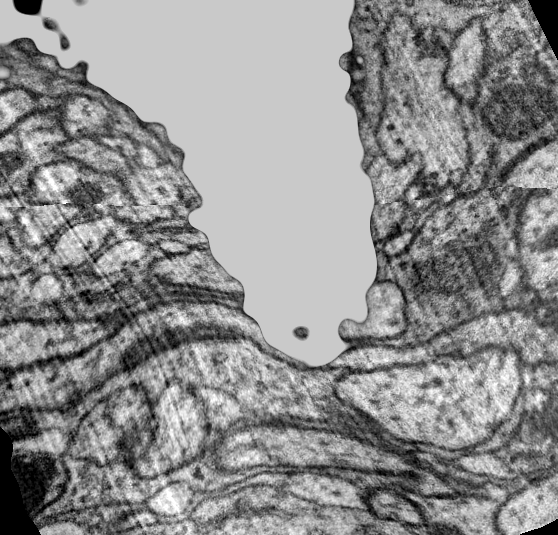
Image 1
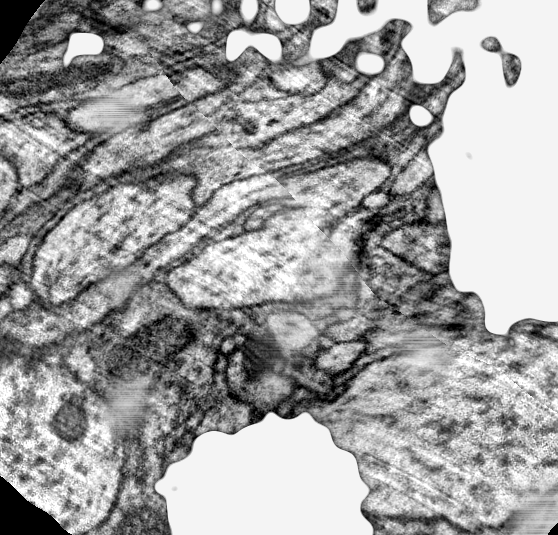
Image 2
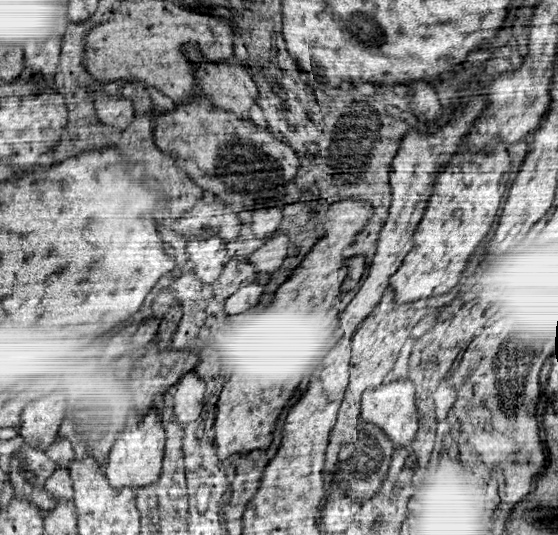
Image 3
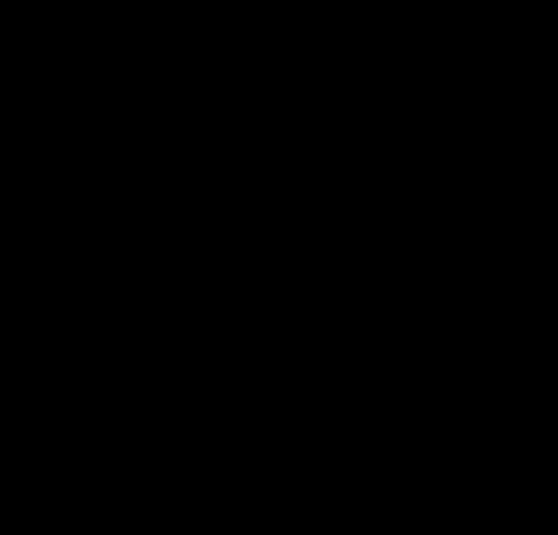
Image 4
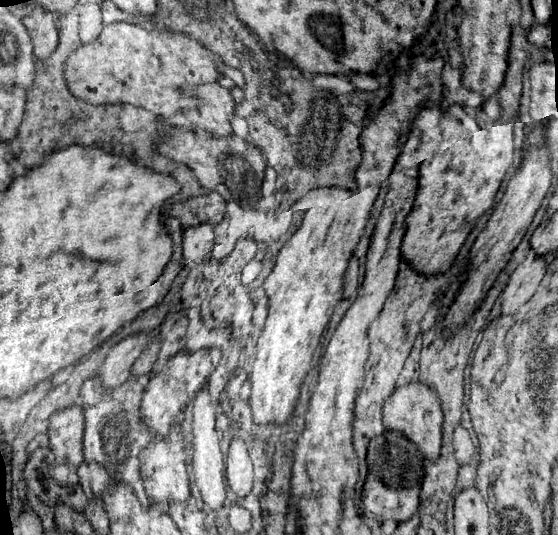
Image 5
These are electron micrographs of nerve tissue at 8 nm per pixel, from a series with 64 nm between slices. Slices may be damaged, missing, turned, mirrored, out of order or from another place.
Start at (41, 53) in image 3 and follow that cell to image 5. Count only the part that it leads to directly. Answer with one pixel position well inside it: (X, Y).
(8, 108)

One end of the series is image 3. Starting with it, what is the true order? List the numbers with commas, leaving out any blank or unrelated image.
3, 5, 2, 1

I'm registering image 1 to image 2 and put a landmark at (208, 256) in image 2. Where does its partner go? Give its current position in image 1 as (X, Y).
(347, 332)

